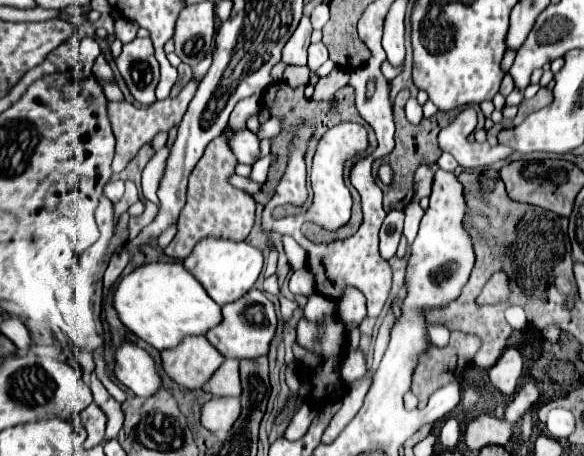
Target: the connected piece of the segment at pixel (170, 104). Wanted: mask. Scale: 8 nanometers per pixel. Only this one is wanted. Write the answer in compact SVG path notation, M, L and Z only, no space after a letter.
M192 77L192 81L188 81L188 85L180 91L180 95L176 99L156 101L146 109L138 109L134 105L126 103L126 101L108 103L108 115L110 115L114 137L116 137L116 155L114 155L114 161L112 161L112 171L120 173L132 161L132 157L138 153L138 149L144 143L150 143L162 131L168 133L172 127L178 127L182 117L184 117L184 113L186 113L186 109L188 109L188 103L192 101L192 97L196 93L196 89L198 89L198 81Z

